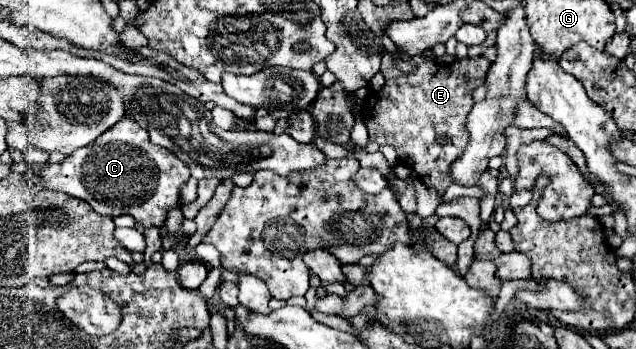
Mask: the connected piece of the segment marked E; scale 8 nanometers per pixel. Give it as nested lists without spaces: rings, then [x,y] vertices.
[[[385,51],[381,61],[381,73],[385,85],[381,91],[371,93],[361,105],[361,117],[369,129],[369,141],[379,145],[393,145],[399,163],[417,173],[417,179],[435,189],[439,195],[451,185],[449,167],[458,159],[468,145],[469,133],[465,129],[465,119],[473,107],[471,91],[483,83],[489,61],[485,57],[475,59],[455,59],[449,65],[435,63],[425,53],[409,59],[415,71],[399,71],[393,55]]]

